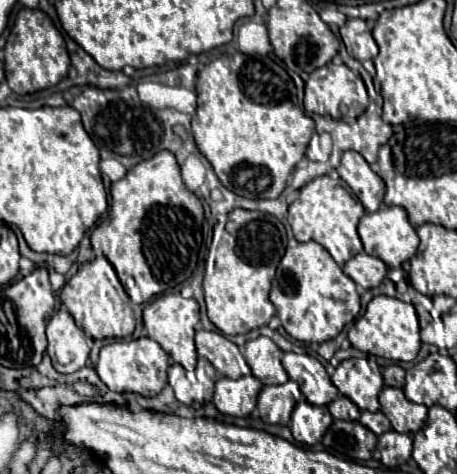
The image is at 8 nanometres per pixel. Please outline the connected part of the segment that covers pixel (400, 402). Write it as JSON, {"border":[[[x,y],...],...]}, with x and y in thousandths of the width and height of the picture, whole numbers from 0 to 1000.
{"border":[[[842,814],[829,831],[834,869],[851,882],[860,907],[882,916],[908,916],[934,886],[934,857],[904,852],[886,840],[877,819]]]}

